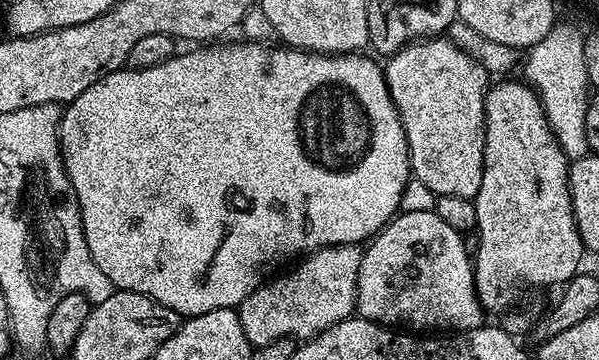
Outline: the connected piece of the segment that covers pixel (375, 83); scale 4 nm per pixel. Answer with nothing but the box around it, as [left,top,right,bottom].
[59,39,412,319]

